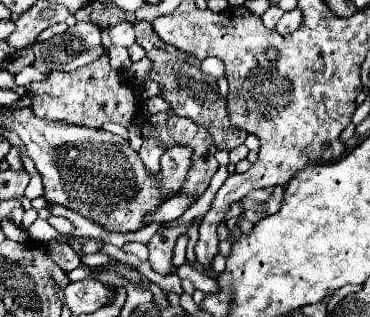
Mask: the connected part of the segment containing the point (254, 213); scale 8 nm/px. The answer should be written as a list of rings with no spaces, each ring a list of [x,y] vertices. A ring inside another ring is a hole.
[[[282,186],[252,190],[242,198],[242,218],[246,218],[252,224],[258,224],[264,216],[276,214],[280,210],[282,194],[284,194]]]

